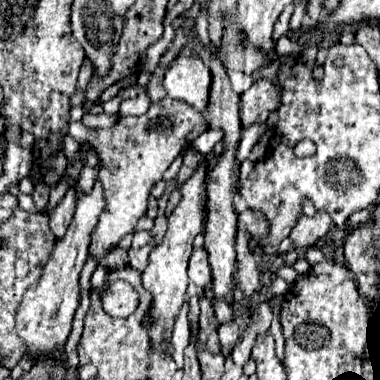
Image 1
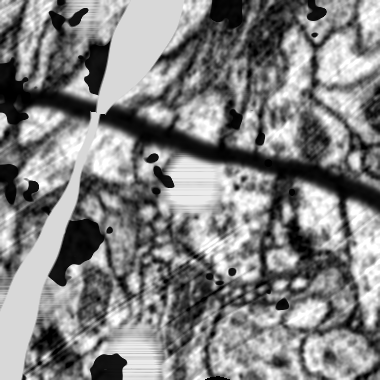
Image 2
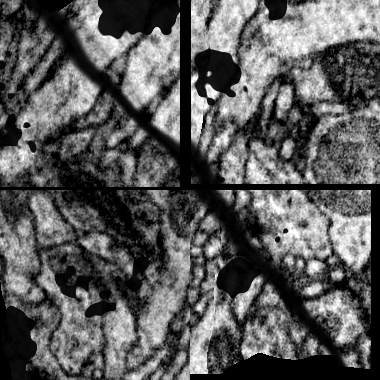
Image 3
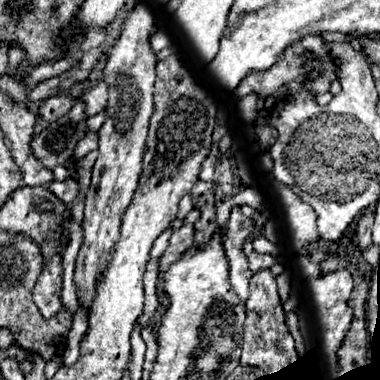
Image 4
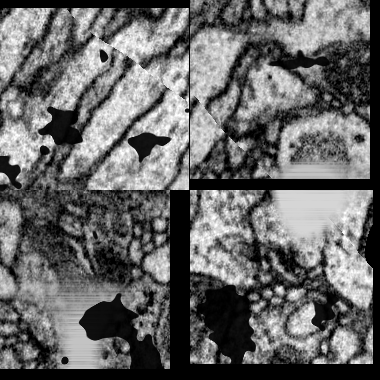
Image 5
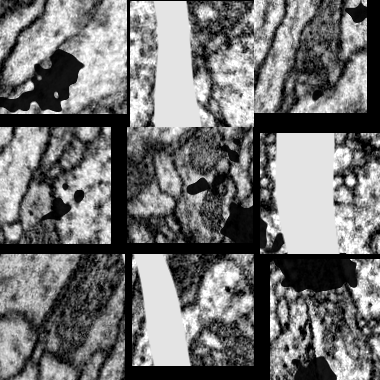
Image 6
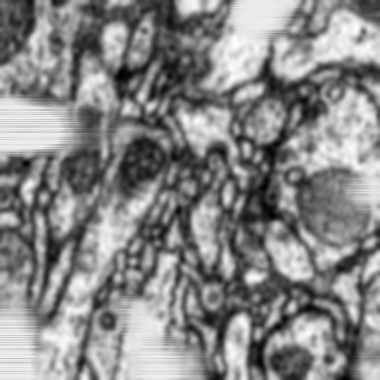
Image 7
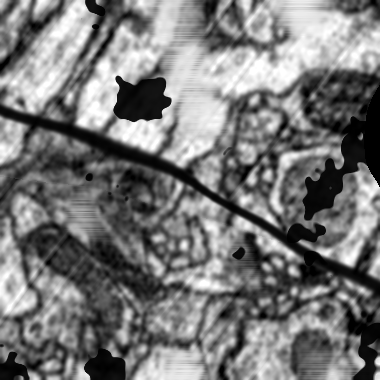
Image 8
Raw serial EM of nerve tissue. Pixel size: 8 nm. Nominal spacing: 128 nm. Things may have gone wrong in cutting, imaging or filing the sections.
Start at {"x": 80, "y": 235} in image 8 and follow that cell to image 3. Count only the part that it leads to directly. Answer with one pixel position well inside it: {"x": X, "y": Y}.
{"x": 98, "y": 243}

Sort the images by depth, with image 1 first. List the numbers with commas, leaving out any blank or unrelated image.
1, 7, 4, 3, 8, 5, 2, 6

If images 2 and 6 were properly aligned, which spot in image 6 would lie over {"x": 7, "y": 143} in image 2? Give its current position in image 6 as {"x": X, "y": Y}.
{"x": 11, "y": 62}

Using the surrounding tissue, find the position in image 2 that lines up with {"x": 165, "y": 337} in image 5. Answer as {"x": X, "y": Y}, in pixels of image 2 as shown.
{"x": 168, "y": 323}

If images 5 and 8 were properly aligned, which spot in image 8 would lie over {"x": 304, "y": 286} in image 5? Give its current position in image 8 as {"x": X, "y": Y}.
{"x": 322, "y": 286}

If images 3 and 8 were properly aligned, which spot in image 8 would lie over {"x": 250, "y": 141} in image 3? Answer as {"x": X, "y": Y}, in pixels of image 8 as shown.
{"x": 219, "y": 162}

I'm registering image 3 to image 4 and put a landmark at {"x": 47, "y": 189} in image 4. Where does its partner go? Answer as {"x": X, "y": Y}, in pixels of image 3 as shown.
{"x": 60, "y": 245}

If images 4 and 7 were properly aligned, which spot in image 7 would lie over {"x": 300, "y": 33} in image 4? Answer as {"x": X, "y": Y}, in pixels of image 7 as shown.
{"x": 324, "y": 78}

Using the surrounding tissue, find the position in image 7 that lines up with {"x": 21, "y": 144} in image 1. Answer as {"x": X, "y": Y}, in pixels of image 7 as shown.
{"x": 12, "y": 162}

